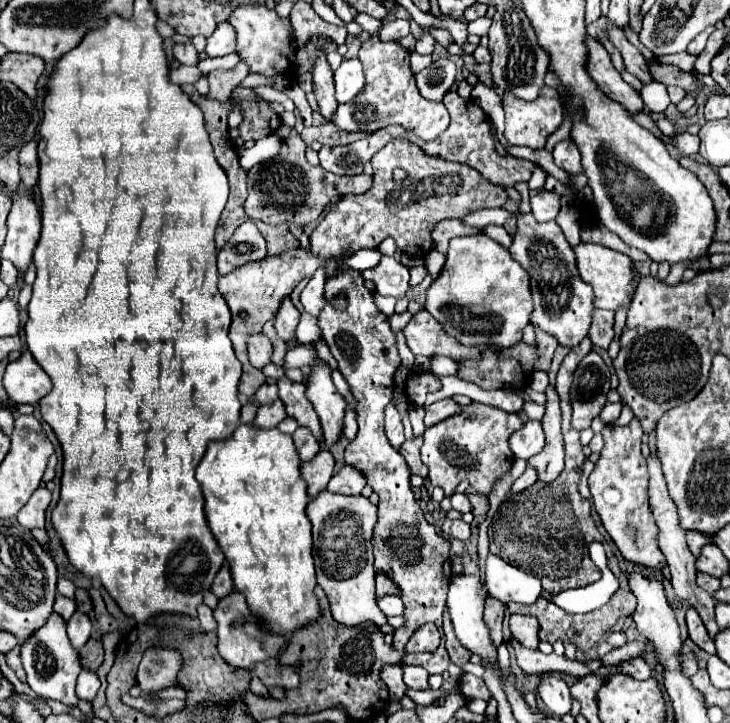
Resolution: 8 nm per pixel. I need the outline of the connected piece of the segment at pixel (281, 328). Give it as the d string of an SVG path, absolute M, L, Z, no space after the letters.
M289 298L283 300L277 316L275 316L275 330L279 334L279 338L283 338L289 346L297 344L297 338L295 338L295 330L297 330L297 324L299 324L299 310L293 306L293 302Z

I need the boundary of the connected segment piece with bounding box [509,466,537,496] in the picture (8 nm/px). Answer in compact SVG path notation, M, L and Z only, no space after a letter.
M527 466L527 470L525 470L517 480L515 480L515 484L513 484L509 496L515 494L515 492L521 492L521 490L525 490L525 488L529 488L535 480L537 480L537 472L535 472L531 466Z

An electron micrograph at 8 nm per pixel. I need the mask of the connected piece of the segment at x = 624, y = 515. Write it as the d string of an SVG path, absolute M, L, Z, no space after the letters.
M633 418L627 426L605 426L601 434L605 438L605 446L601 450L599 460L595 462L593 472L589 474L589 490L593 496L593 506L607 534L619 548L621 556L627 562L641 564L661 574L665 568L665 556L657 546L659 530L647 496L649 474L645 456L641 452L641 436L643 436L641 424L637 422L637 418Z

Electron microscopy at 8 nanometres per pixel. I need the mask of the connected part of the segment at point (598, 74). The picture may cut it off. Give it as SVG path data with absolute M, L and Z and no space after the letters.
M587 36L585 46L587 46L587 66L585 68L587 68L587 74L593 76L593 82L597 84L597 88L605 92L611 100L623 104L629 112L643 110L641 96L627 82L623 82L621 74L613 68L607 50L591 36Z

